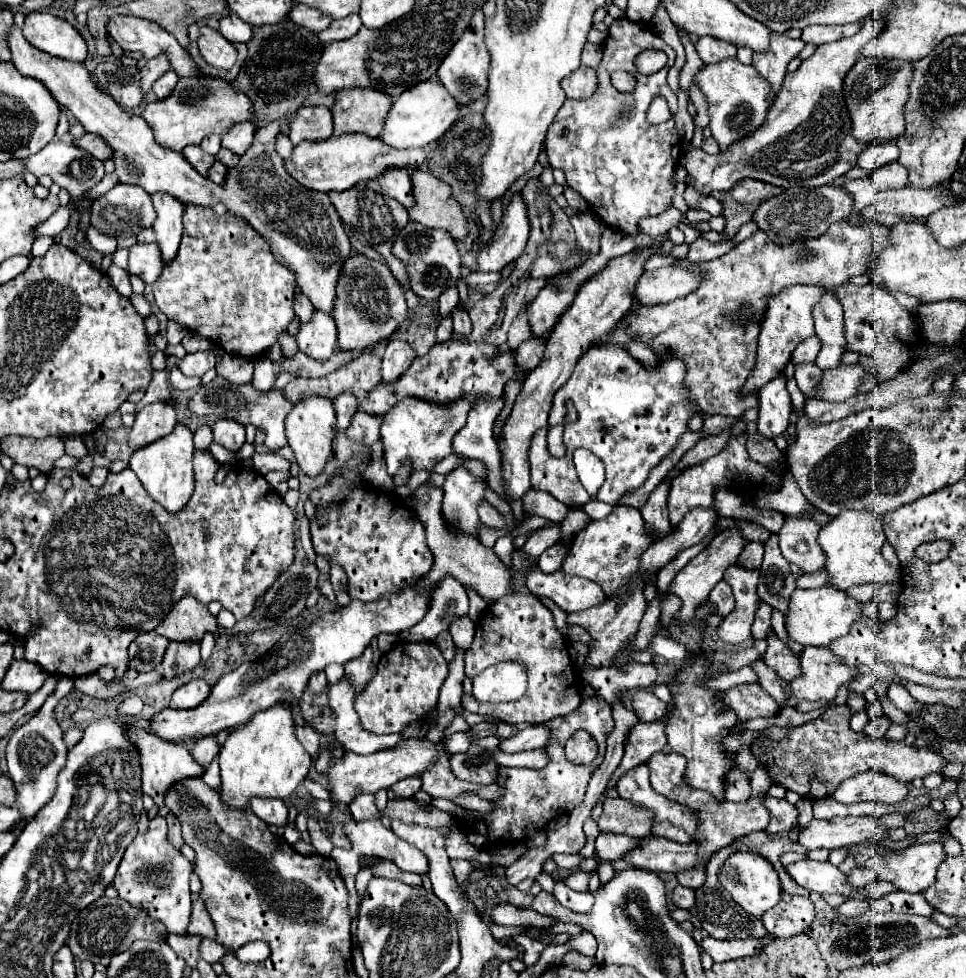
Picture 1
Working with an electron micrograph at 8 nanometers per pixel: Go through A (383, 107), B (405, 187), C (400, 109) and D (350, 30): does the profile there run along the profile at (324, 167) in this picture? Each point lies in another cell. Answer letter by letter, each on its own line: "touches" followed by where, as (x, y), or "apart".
A: touches (357, 133)
B: touches (393, 168)
C: touches (406, 148)
D: apart

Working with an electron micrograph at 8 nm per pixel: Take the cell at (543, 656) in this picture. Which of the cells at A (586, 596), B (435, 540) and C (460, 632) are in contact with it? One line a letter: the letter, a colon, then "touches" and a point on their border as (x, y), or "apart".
A: touches (525, 585)
B: touches (507, 593)
C: touches (473, 638)

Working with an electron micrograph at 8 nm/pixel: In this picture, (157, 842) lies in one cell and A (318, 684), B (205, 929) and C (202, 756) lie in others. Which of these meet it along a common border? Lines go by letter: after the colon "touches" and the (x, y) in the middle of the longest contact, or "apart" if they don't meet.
A: apart
B: touches (189, 917)
C: apart

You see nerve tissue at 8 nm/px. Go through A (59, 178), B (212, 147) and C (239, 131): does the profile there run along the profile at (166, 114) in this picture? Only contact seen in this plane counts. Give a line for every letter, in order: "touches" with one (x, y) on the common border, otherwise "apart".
A: apart
B: touches (207, 136)
C: touches (238, 123)

